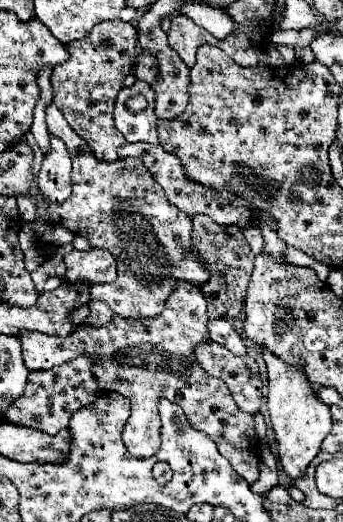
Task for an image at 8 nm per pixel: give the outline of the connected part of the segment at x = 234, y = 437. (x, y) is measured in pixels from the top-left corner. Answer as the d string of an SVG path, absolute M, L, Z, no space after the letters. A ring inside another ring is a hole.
M179 281L175 285L175 291L167 297L163 313L157 315L155 319L123 319L123 317L115 315L115 319L111 319L111 323L107 323L107 327L81 327L79 325L67 337L47 337L41 333L23 333L23 335L19 335L19 341L23 347L23 359L25 359L25 365L29 371L41 371L41 369L51 369L53 365L67 363L67 361L75 359L77 355L85 355L85 353L91 355L95 361L91 369L93 369L93 375L99 379L101 389L117 391L117 393L125 395L127 399L131 399L131 417L123 429L123 443L133 457L147 459L147 457L153 457L155 451L159 449L161 429L159 429L157 399L165 397L165 399L181 405L191 427L209 435L215 441L219 453L223 457L227 457L227 461L231 463L235 473L239 477L243 477L249 485L253 485L259 479L259 463L261 463L261 459L259 459L261 447L259 447L259 439L255 435L253 415L241 411L237 407L237 403L233 401L227 385L223 381L219 381L217 377L207 375L207 371L203 371L203 367L199 367L199 361L195 359L195 347L209 339L205 309L207 309L207 303L203 301L201 289L195 287L193 283Z

